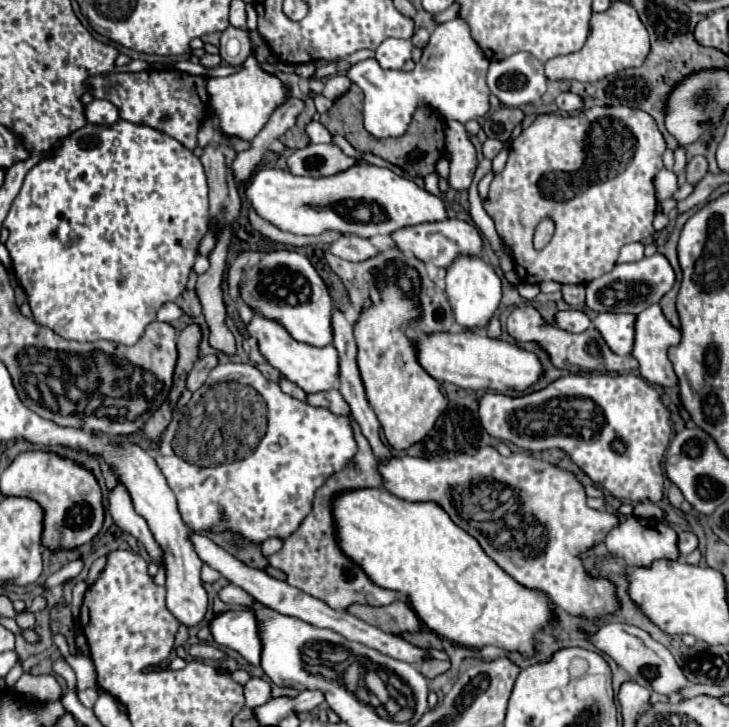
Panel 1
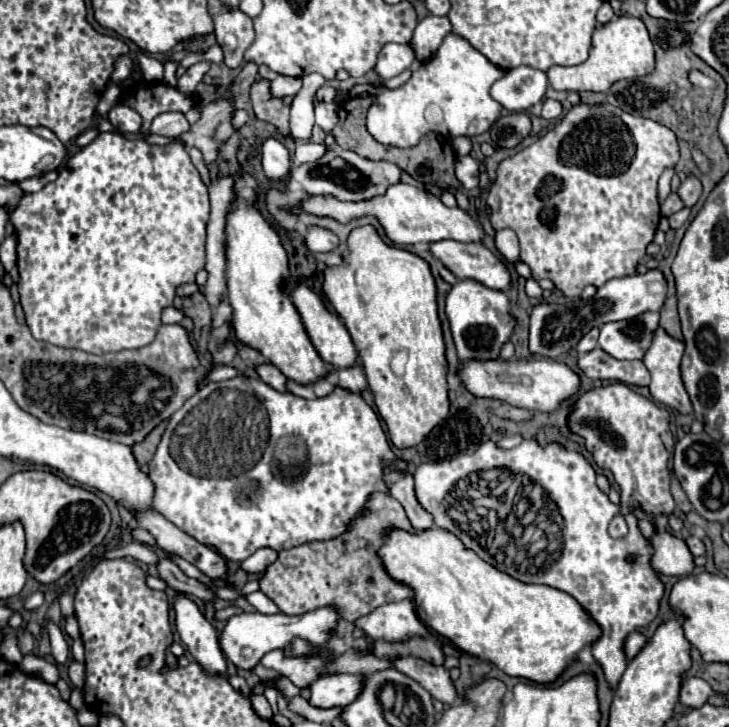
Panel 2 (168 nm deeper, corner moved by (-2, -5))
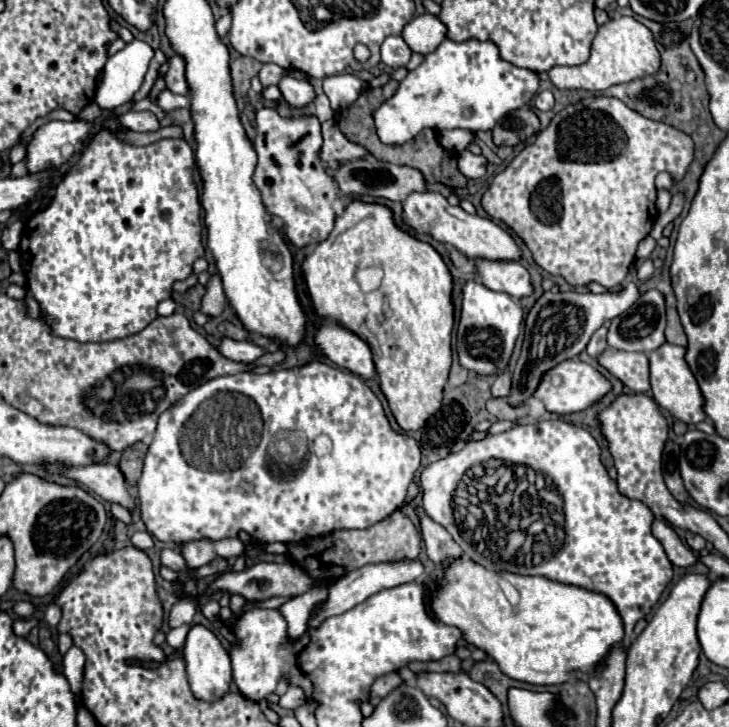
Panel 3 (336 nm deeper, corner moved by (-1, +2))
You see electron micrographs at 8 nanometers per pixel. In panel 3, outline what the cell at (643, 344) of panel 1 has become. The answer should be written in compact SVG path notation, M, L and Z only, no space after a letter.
M661 344L655 352L649 352L649 374L651 374L651 394L655 402L671 412L677 420L683 420L685 424L697 424L705 420L703 412L703 396L699 392L697 380L691 374L687 362L685 362L685 348L675 344Z

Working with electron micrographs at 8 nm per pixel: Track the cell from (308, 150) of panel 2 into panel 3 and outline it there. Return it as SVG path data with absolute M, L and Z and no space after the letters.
M327 120L323 124L323 146L319 150L319 158L323 164L331 166L339 160L355 160L359 156L365 156L367 150L359 144L349 142L341 132L335 120Z

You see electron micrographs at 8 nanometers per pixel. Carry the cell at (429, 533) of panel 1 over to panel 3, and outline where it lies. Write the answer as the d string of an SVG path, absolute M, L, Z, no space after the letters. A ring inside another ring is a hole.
M465 556L449 560L449 564L441 572L441 580L437 582L437 588L431 592L429 598L431 598L431 610L437 616L437 620L441 620L447 626L459 628L463 632L465 642L487 652L499 664L503 674L527 684L553 686L581 678L583 670L593 672L595 666L611 650L611 646L615 646L623 638L623 622L615 612L611 600L607 600L603 594L579 586L553 582L543 576L519 576L509 572L487 570L485 566ZM501 578L507 580L519 592L517 604L511 604L505 598L499 586Z

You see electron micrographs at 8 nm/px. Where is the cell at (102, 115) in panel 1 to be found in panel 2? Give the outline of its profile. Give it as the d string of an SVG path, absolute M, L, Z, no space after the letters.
M118 103L116 107L112 107L110 113L108 113L108 119L116 129L128 131L128 133L138 133L140 127L142 127L140 115L136 111L132 111L132 107L128 107L124 103Z

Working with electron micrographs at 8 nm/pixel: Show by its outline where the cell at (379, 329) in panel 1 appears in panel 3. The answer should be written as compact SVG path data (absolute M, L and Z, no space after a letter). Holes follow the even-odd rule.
M353 200L345 212L335 220L335 228L327 240L319 242L315 252L303 262L305 282L319 316L339 320L345 328L355 332L371 348L375 370L379 376L381 392L403 432L419 430L443 402L443 388L447 384L451 368L451 330L453 330L453 306L451 306L451 274L433 250L433 246L401 232L391 216L391 210L381 204L365 204ZM365 266L383 268L381 288L375 292L363 292L355 280L357 270Z

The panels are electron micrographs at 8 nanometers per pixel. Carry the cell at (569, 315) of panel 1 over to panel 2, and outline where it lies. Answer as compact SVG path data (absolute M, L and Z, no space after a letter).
M594 327L594 329L590 329L584 337L582 337L582 341L578 343L578 347L576 347L576 351L580 353L580 355L584 355L584 353L588 353L588 351L592 351L592 349L596 349L598 347L598 335L600 335L600 331L598 331L598 327Z

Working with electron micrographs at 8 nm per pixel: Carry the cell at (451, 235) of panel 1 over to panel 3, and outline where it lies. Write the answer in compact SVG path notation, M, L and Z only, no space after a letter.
M475 258L475 274L481 276L481 282L497 292L507 292L513 298L523 298L531 294L531 284L529 284L529 272L515 260L483 260L483 258Z

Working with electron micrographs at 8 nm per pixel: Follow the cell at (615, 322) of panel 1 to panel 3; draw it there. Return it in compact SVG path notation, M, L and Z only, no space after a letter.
M649 290L609 324L607 344L615 350L651 352L665 342L665 300L657 290Z

